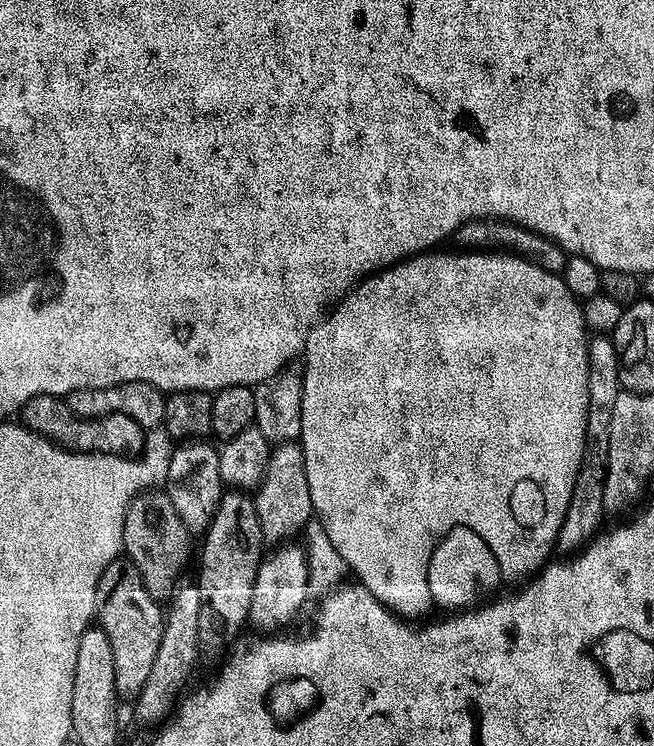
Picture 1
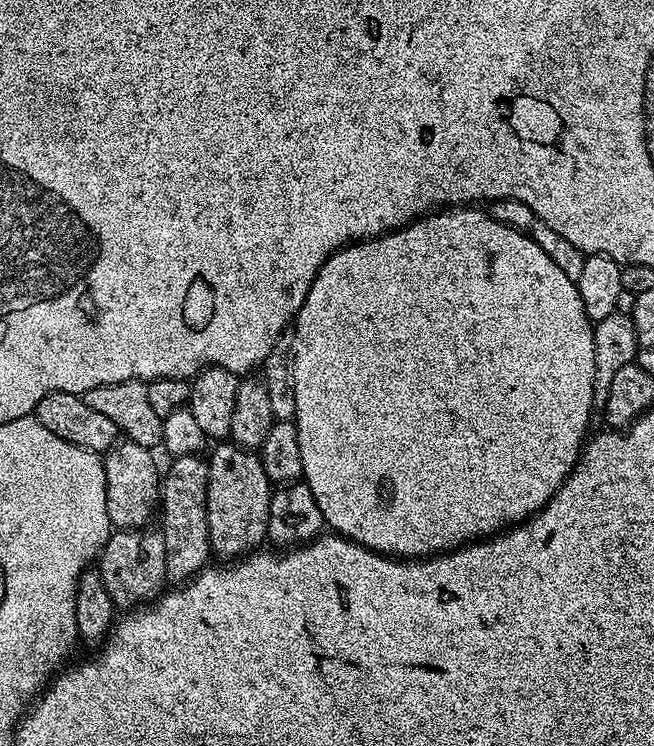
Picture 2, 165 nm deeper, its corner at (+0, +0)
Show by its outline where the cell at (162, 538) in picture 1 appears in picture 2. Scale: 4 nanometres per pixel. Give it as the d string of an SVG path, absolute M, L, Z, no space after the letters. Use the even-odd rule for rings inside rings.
M121 439L102 459L106 470L106 514L116 530L140 530L157 511L162 483L161 469L156 469L153 449Z

